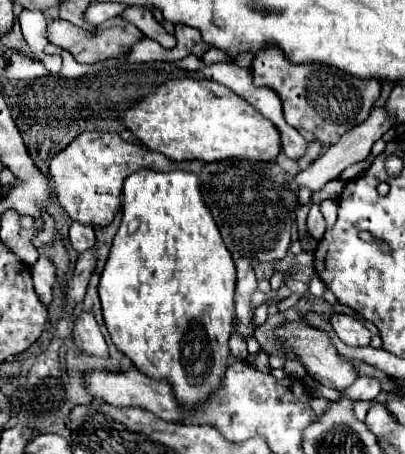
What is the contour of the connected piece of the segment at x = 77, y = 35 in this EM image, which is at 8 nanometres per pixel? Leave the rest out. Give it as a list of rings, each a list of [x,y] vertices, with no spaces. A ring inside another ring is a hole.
[[[111,18],[107,22],[103,22],[101,26],[97,26],[97,32],[87,32],[67,20],[51,20],[47,30],[45,30],[45,38],[61,48],[61,50],[67,50],[73,54],[73,58],[81,64],[93,64],[93,62],[101,62],[101,60],[107,60],[107,58],[113,58],[113,56],[119,56],[121,52],[129,50],[135,42],[139,42],[143,38],[143,34],[129,22],[125,22],[123,18]]]

